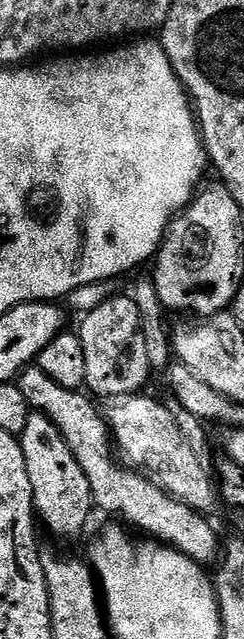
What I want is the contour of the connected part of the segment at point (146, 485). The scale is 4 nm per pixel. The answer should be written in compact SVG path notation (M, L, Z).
M38 366L23 369L17 377L17 383L28 406L45 414L49 422L61 430L61 438L69 442L73 458L81 462L81 470L85 470L85 478L89 478L91 498L98 511L100 508L101 511L124 520L119 521L124 525L132 524L143 532L152 532L156 541L184 552L198 564L210 566L220 559L220 533L213 530L204 513L196 512L188 504L182 504L154 480L138 471L128 470L120 463L104 413L101 408L99 412L95 405L98 403L86 391L65 390L65 386L57 386L57 382L53 382L53 378L49 378L49 374L45 374L45 370Z

